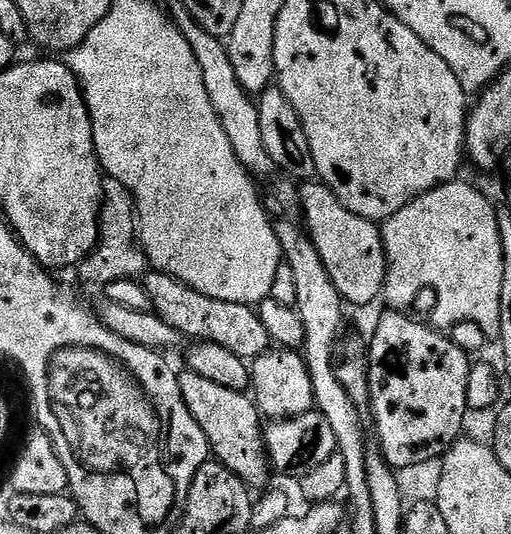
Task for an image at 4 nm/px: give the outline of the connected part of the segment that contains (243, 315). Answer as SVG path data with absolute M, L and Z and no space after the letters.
M159 271L145 272L142 284L149 296L151 312L158 314L166 323L170 323L170 327L193 342L213 341L218 343L218 347L226 347L226 351L234 351L234 355L245 359L260 357L270 347L266 327L262 327L260 314L251 305L210 299L210 295L202 295L202 291L194 291L194 287Z

